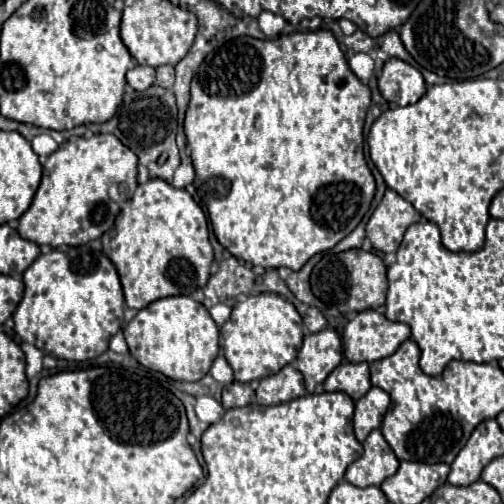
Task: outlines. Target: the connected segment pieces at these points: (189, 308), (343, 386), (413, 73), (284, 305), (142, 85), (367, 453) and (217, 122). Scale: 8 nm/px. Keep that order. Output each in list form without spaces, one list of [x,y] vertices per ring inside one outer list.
[[[168,296],[142,308],[124,326],[124,338],[130,354],[142,366],[162,372],[172,380],[196,382],[208,374],[214,358],[218,356],[220,332],[200,302],[194,302],[190,296]]]
[[[346,362],[340,364],[324,382],[326,392],[344,392],[352,400],[362,398],[368,390],[372,388],[370,384],[370,372],[368,372],[368,362]]]
[[[390,58],[382,68],[378,88],[384,100],[388,100],[390,104],[406,106],[416,102],[424,94],[424,80],[422,74],[408,62]]]
[[[256,294],[240,300],[220,332],[224,338],[224,356],[234,370],[234,380],[238,382],[252,382],[276,374],[298,356],[304,338],[300,314],[292,302],[278,294]]]
[[[136,66],[130,72],[126,72],[126,80],[134,90],[146,90],[154,84],[154,74],[156,70],[152,66]]]
[[[372,430],[364,440],[364,454],[346,470],[346,480],[354,486],[380,486],[398,470],[398,460],[380,430]]]
[[[330,30],[294,32],[288,36],[282,34],[272,40],[256,40],[250,36],[240,36],[240,38],[226,42],[224,46],[220,46],[218,50],[210,52],[204,58],[202,66],[198,68],[198,74],[192,78],[192,98],[186,110],[184,132],[188,138],[192,164],[196,168],[194,186],[198,190],[202,204],[208,208],[214,236],[234,258],[244,260],[252,266],[262,266],[262,268],[286,266],[290,270],[300,270],[314,254],[330,250],[360,224],[360,220],[370,208],[370,202],[376,190],[374,176],[364,160],[362,126],[364,126],[368,106],[370,106],[370,88],[362,84],[356,78],[356,74],[350,70],[346,56],[342,54]]]

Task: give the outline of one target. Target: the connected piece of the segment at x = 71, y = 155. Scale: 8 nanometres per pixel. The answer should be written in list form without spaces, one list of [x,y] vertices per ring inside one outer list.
[[[94,134],[92,138],[74,136],[66,140],[64,144],[58,146],[56,152],[52,152],[46,158],[42,182],[40,182],[40,188],[36,190],[32,206],[18,220],[18,234],[36,244],[50,244],[52,248],[58,248],[62,244],[80,246],[100,238],[112,226],[112,222],[120,212],[120,206],[108,198],[108,186],[126,184],[130,190],[134,190],[138,186],[136,166],[138,166],[136,154],[130,148],[126,148],[114,134]]]

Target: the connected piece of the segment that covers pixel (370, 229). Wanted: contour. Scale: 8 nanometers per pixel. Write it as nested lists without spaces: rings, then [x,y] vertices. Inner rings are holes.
[[[386,190],[382,202],[366,224],[366,238],[380,252],[396,252],[408,226],[416,224],[420,214],[394,190]]]

